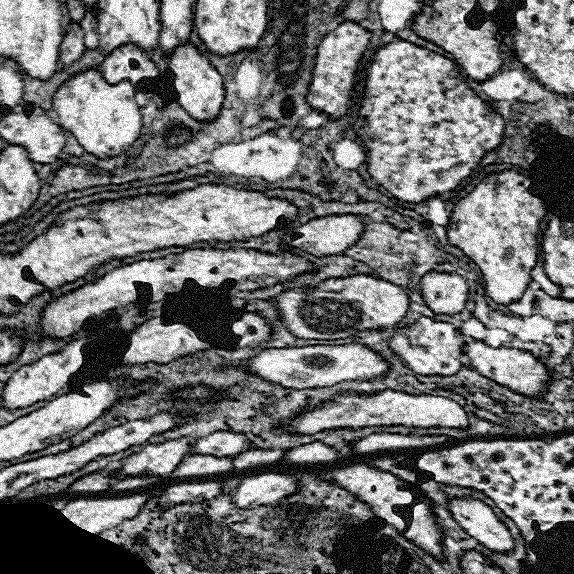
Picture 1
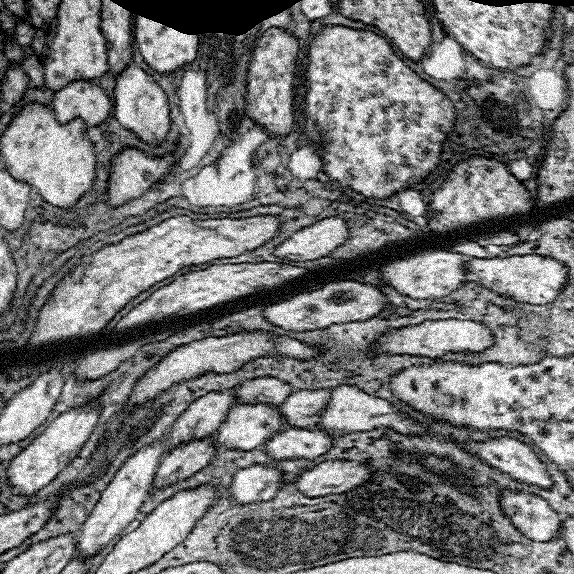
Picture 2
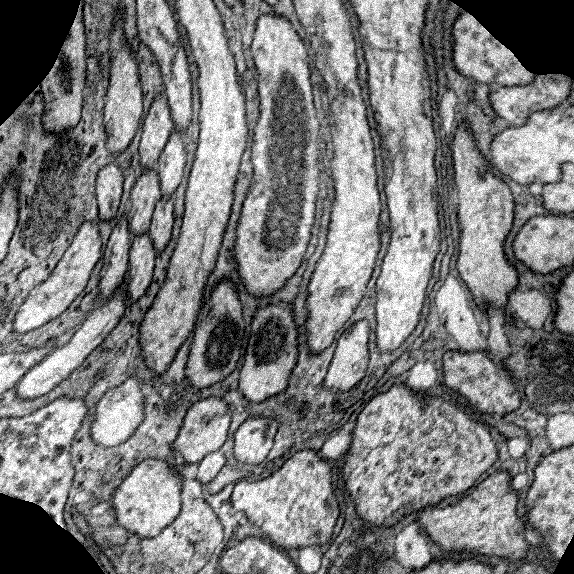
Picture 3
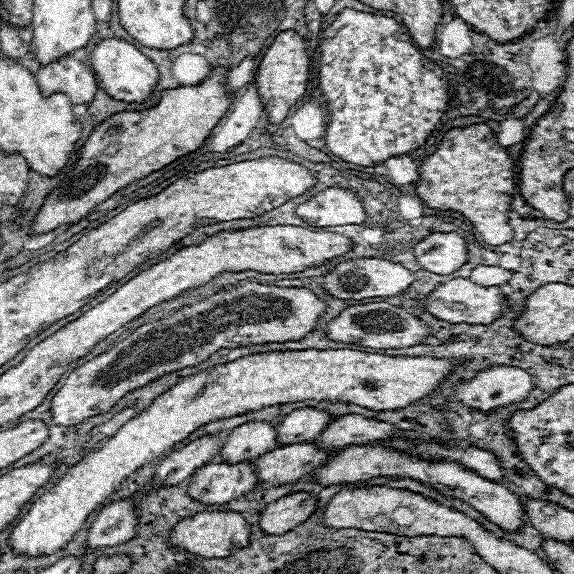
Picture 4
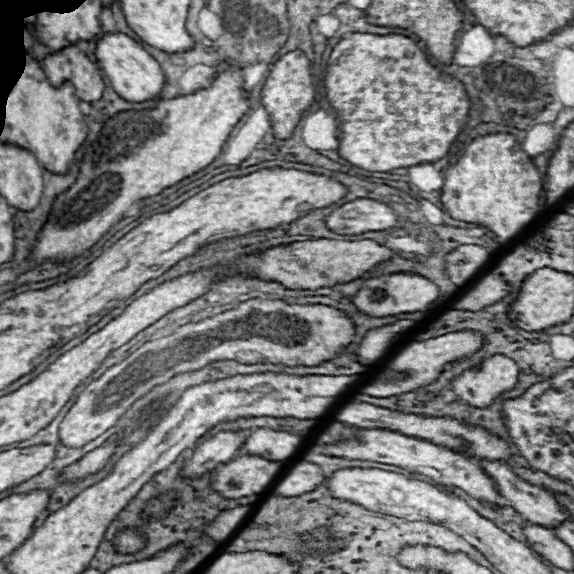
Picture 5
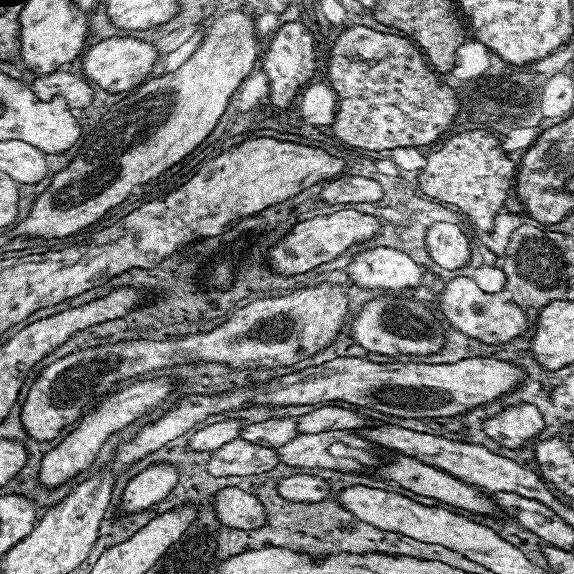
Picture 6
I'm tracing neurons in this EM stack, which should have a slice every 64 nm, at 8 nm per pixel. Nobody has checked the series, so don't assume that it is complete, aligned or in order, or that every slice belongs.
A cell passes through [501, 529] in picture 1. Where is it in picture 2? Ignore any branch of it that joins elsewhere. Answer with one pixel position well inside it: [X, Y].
[517, 460]

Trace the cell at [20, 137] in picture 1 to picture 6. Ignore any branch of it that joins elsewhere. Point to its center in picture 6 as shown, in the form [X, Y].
[18, 159]

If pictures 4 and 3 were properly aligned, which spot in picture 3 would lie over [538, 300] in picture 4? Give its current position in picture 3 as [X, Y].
[163, 495]

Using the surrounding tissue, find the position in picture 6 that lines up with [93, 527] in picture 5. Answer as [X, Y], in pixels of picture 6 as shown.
[91, 517]

